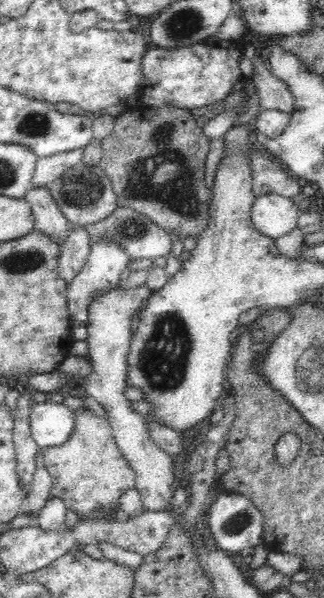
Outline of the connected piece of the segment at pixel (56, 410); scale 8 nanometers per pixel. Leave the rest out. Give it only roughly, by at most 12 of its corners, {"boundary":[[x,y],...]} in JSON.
{"boundary":[[37,403],[29,420],[40,448],[66,443],[74,411]]}

